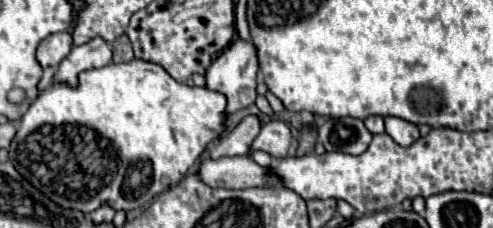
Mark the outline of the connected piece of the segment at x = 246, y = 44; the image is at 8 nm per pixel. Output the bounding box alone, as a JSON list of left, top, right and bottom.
[205,39,259,113]

